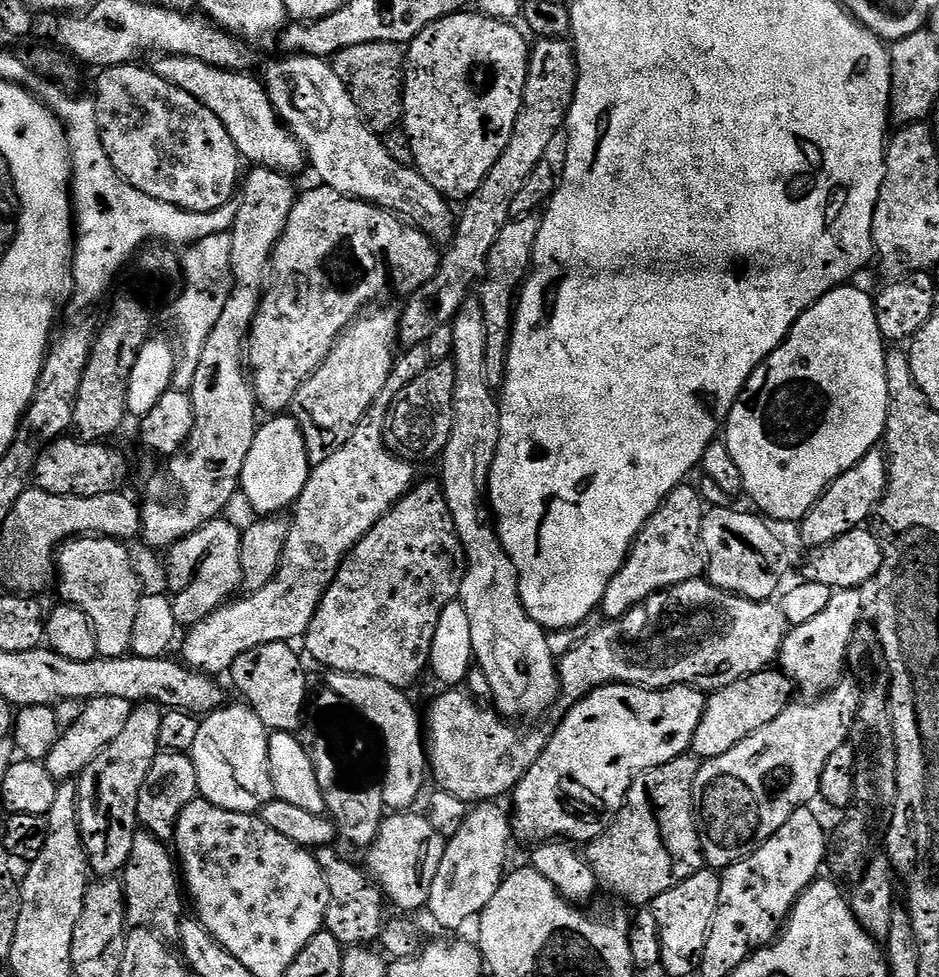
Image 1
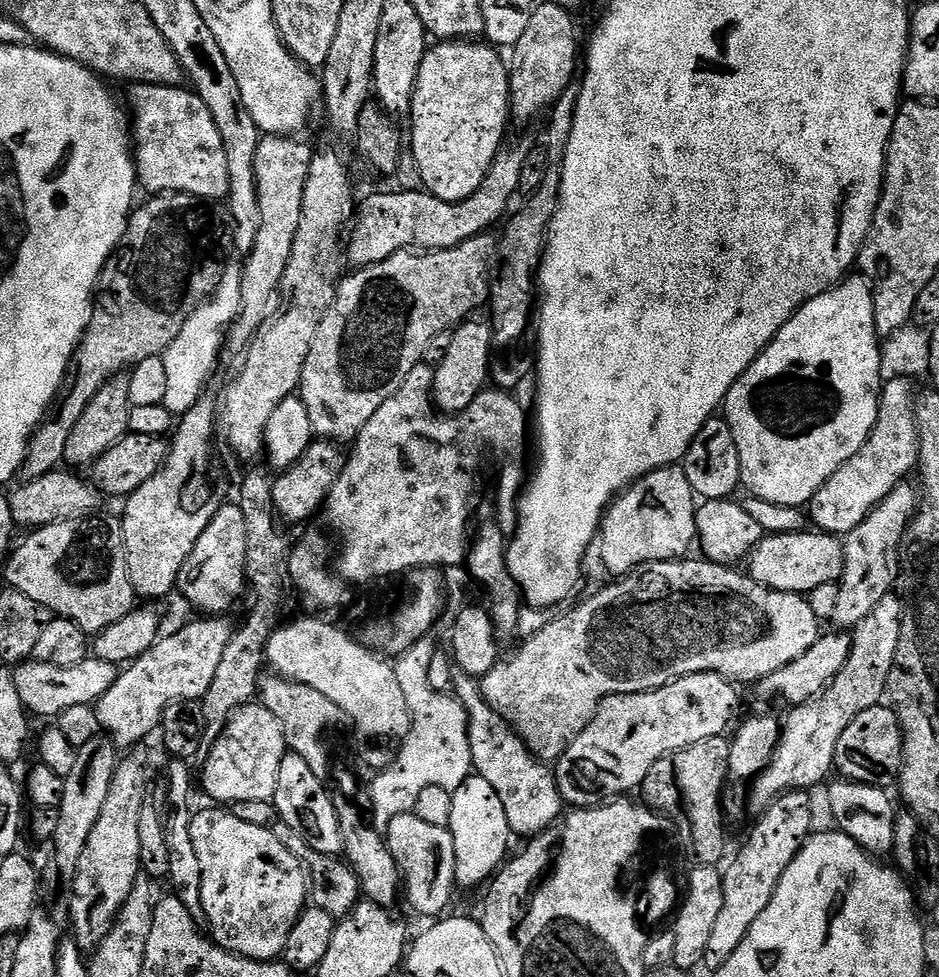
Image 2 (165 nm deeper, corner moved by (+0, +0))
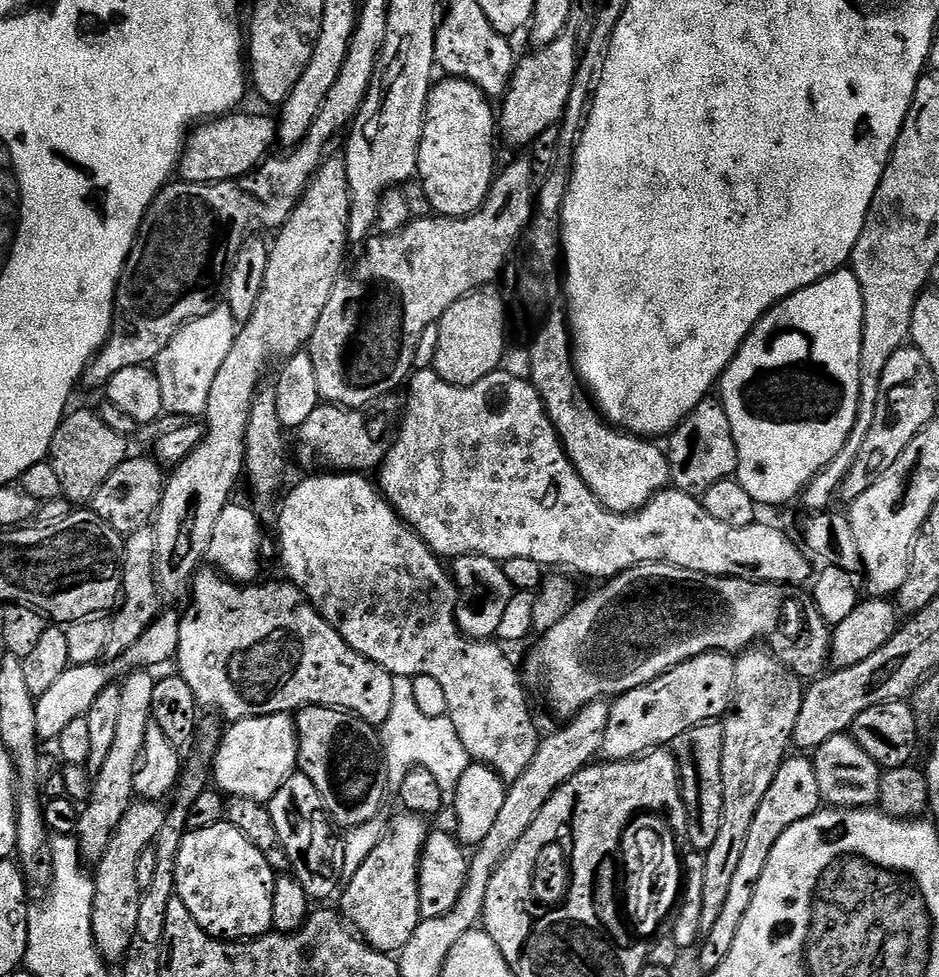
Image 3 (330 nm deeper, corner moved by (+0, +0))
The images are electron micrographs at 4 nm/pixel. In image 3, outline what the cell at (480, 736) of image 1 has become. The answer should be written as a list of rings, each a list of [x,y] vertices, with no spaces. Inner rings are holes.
[[[639,564],[637,568],[626,570],[621,576],[615,576],[613,580],[609,580],[603,586],[597,588],[600,589],[598,589],[593,596],[588,596],[585,600],[583,597],[583,599],[566,614],[566,618],[562,618],[562,622],[555,624],[549,632],[543,633],[543,635],[539,637],[540,641],[537,642],[536,649],[528,656],[528,676],[526,672],[527,683],[531,685],[531,687],[533,684],[534,687],[541,688],[541,690],[544,691],[544,696],[548,699],[549,710],[552,711],[554,715],[561,716],[561,721],[570,721],[572,717],[579,714],[587,704],[592,704],[596,700],[617,697],[624,692],[634,690],[638,686],[648,684],[651,680],[656,680],[662,674],[669,672],[674,666],[678,666],[690,658],[701,656],[707,652],[739,654],[753,647],[757,642],[764,642],[760,640],[766,639],[767,636],[772,636],[772,645],[770,645],[770,648],[776,659],[786,665],[795,676],[801,678],[816,678],[829,667],[830,625],[820,617],[815,604],[811,602],[805,602],[805,604],[801,606],[800,616],[798,613],[792,612],[789,614],[788,620],[784,620],[784,596],[780,593],[783,591],[779,584],[758,584],[754,580],[739,580],[733,576],[707,576],[706,574],[698,574],[694,570],[682,570],[673,564]]]

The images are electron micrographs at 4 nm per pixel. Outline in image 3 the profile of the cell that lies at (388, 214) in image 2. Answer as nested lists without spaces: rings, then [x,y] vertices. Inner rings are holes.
[[[569,26],[554,42],[545,48],[532,50],[529,56],[519,57],[508,91],[498,108],[498,128],[512,144],[531,145],[542,130],[554,128],[564,119],[566,102],[570,102],[570,90],[574,86],[574,74],[580,65],[582,52],[576,48],[576,29]]]

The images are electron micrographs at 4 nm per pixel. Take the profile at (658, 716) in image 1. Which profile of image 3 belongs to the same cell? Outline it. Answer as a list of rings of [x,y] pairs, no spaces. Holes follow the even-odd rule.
[[[707,652],[674,666],[666,674],[615,697],[608,712],[602,756],[609,760],[635,760],[646,752],[671,745],[678,734],[699,724],[719,721],[732,706],[735,659],[726,652]]]

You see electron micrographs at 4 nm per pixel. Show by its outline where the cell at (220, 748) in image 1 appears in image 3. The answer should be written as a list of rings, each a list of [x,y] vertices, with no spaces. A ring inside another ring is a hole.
[[[279,712],[273,716],[248,716],[237,720],[223,733],[214,761],[214,784],[229,797],[241,796],[267,802],[297,771],[296,755],[300,742],[296,738],[296,721]]]

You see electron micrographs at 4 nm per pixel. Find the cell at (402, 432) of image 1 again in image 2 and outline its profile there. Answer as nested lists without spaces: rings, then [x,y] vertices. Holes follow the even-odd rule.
[[[476,318],[461,323],[459,327],[452,332],[452,337],[450,338],[450,350],[446,350],[442,362],[435,365],[432,374],[432,402],[441,413],[455,414],[457,412],[465,412],[470,406],[470,402],[474,402],[474,398],[479,392],[485,391],[486,385],[490,380],[488,375],[488,353],[491,346],[491,327],[489,327],[487,323],[479,324],[479,322],[476,321]]]

